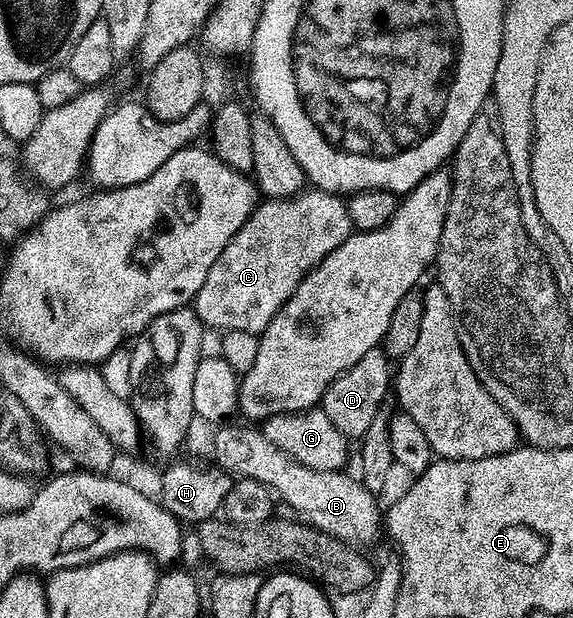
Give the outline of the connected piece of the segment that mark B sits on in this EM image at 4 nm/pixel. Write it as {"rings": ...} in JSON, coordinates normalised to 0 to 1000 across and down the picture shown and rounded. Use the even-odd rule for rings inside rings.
{"rings":[[[380,688],[372,693],[373,706],[366,710],[366,730],[373,735],[372,748],[384,757],[384,761],[393,762],[396,769],[403,772],[421,772],[426,775],[445,775],[447,778],[454,780],[464,790],[469,790],[473,796],[483,806],[492,806],[496,812],[501,814],[503,819],[508,820],[511,832],[518,835],[518,838],[529,846],[534,846],[538,851],[545,851],[551,854],[551,858],[564,859],[569,864],[576,864],[579,869],[590,872],[597,879],[606,879],[609,882],[623,882],[627,887],[639,888],[635,885],[642,883],[644,879],[653,879],[660,872],[660,859],[663,866],[663,854],[668,851],[670,846],[670,833],[665,825],[661,825],[660,814],[654,807],[654,799],[646,796],[642,791],[637,790],[635,783],[630,778],[630,773],[616,772],[611,769],[604,769],[606,764],[602,761],[590,761],[579,764],[558,764],[553,759],[541,759],[534,752],[527,752],[513,744],[503,733],[490,730],[482,720],[475,717],[475,714],[468,714],[462,707],[462,701],[457,699],[449,689],[443,688],[429,688],[436,691],[394,691],[401,688]]]}

